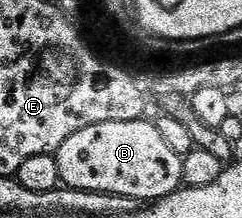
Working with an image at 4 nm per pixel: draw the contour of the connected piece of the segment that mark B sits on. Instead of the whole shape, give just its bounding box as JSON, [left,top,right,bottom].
[54,118,183,201]

